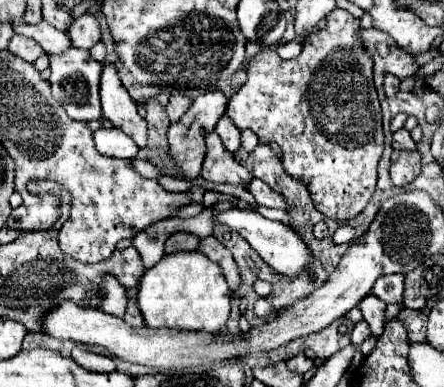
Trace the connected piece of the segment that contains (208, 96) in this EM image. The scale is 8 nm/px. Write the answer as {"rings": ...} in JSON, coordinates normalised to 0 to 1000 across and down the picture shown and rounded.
{"rings":[[[468,235],[468,240],[450,245],[446,256],[437,256],[428,282],[396,318],[383,318],[378,380],[387,385],[387,401],[401,421],[401,432],[419,447],[419,457],[432,463],[432,457],[450,452],[450,437],[455,437],[455,421],[459,421],[459,406],[464,406],[464,349],[482,339],[486,313],[509,287],[509,266],[514,261],[495,235]]]}

